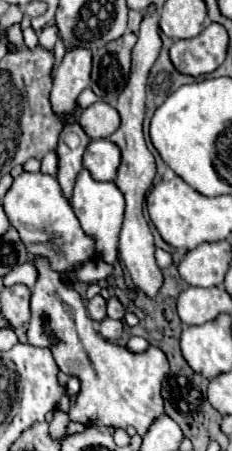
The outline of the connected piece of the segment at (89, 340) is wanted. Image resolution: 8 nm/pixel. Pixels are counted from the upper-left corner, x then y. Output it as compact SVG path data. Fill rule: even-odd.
M33 255L31 263L39 267L39 277L37 277L35 287L31 289L31 319L27 323L27 343L33 347L49 347L53 351L53 357L59 369L65 375L79 379L81 391L79 391L75 407L71 407L69 411L69 419L75 423L83 423L83 425L111 425L111 427L121 427L121 429L133 427L139 435L145 435L151 423L163 415L161 383L169 371L169 361L165 353L153 345L149 345L141 353L135 353L127 349L125 345L115 345L115 343L105 341L95 329L93 319L89 319L87 307L81 295L75 291L75 281L65 279L65 273L61 271L51 271L49 259L45 259L43 255ZM49 333L55 335L57 339L55 345L51 343Z

